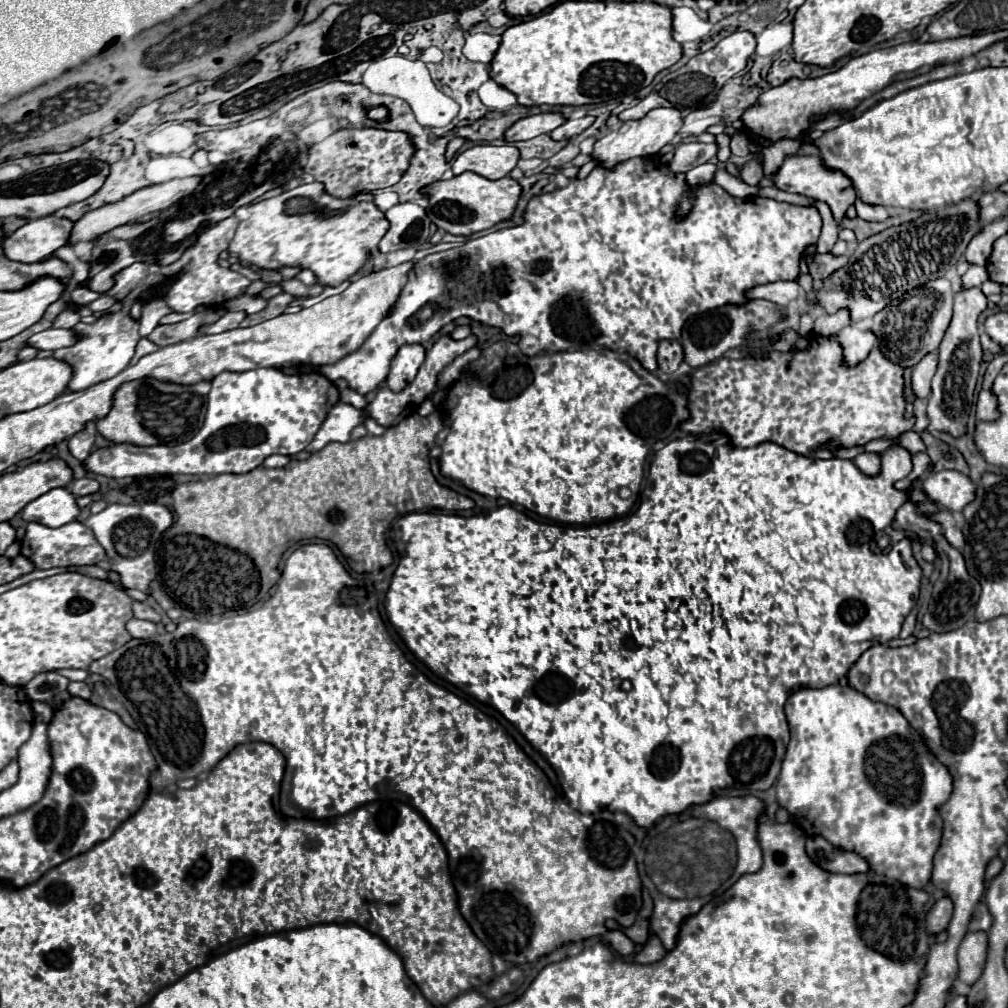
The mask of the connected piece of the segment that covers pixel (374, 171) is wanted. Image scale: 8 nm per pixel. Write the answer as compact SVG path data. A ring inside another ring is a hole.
M349 126L309 146L303 174L311 174L331 196L351 198L361 192L375 192L397 184L407 174L411 156L415 156L415 144L411 144L407 132Z

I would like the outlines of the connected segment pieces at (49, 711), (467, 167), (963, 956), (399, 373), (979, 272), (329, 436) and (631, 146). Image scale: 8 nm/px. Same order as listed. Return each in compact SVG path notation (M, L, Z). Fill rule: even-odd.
M33 702L33 710L35 710L37 722L49 724L53 720L53 708L49 708L45 702Z
M477 144L467 150L463 150L453 160L453 174L459 176L463 172L475 172L489 180L499 180L509 176L509 172L517 166L519 150L513 144L501 144L501 146L489 146L489 144Z
M967 932L959 952L959 978L965 984L975 984L983 974L987 960L987 932Z
M409 344L399 348L397 356L391 362L391 372L387 376L387 386L393 392L401 392L417 376L425 360L425 348L421 344Z
M971 265L961 276L961 288L975 288L975 286L981 286L988 279L989 274L986 267Z
M335 404L329 414L327 420L321 424L319 432L315 434L313 442L307 446L309 452L317 452L321 450L325 444L329 442L345 442L345 438L349 438L351 430L359 424L359 410L355 410L349 404Z
M655 108L641 120L623 122L621 128L611 130L603 138L599 138L593 146L591 156L599 162L601 168L615 168L617 164L627 162L635 156L651 156L651 154L659 152L665 144L669 144L675 138L675 134L679 132L681 126L683 126L683 122L681 122L681 114L677 108Z

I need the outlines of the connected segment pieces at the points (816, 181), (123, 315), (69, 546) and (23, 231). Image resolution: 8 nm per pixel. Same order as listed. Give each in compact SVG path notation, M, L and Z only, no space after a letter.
M787 156L785 162L781 164L781 168L773 174L773 184L779 188L779 190L785 190L785 192L795 192L795 194L803 194L803 196L809 196L809 198L815 198L815 200L821 200L825 202L831 212L833 212L833 218L835 222L839 224L839 228L843 228L843 216L847 212L847 208L855 202L855 190L851 186L851 180L847 176L843 176L841 172L835 172L835 170L827 170L821 160L817 156Z
M111 312L111 314L101 316L91 326L79 322L73 330L81 336L77 340L77 344L73 344L69 348L59 348L53 352L55 358L65 360L73 366L73 378L67 386L67 390L71 390L71 392L85 390L97 382L117 376L121 370L125 370L129 366L131 358L135 356L135 346L141 340L139 322L135 322L131 318L131 312Z
M39 522L27 524L25 538L21 540L21 554L29 558L35 568L53 568L53 566L91 566L105 560L105 550L95 540L91 528L81 522L69 522L61 528L47 528Z
M57 216L29 220L25 226L7 236L1 246L9 260L33 264L49 258L55 250L69 244L73 226L75 224L71 220Z

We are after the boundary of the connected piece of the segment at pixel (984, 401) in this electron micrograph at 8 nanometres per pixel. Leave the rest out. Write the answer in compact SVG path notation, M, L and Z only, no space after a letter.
M981 392L977 400L977 420L983 422L995 422L1001 416L997 408L997 396L993 392Z

